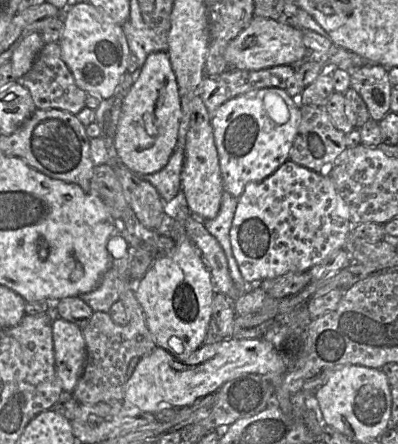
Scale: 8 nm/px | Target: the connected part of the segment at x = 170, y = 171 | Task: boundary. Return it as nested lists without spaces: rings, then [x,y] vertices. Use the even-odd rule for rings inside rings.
[[[176,147],[166,166],[153,174],[138,175],[148,181],[159,192],[165,203],[171,202],[181,191],[181,172],[185,158],[185,149]]]

